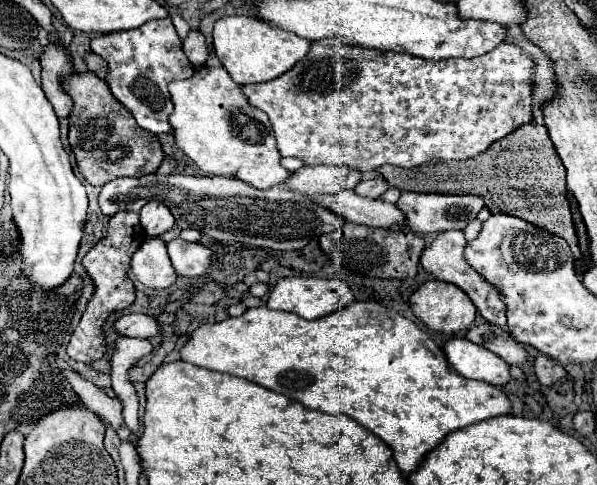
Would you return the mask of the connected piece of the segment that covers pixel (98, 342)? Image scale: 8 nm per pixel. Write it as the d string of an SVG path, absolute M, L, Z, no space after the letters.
M118 212L110 218L108 224L108 236L102 238L82 260L84 268L88 270L88 274L94 280L96 292L92 296L92 300L88 302L88 308L80 320L80 324L76 326L76 330L72 332L70 344L68 344L68 356L72 360L78 362L94 362L98 358L102 358L102 354L106 352L106 344L104 344L104 334L102 334L102 324L104 320L116 312L116 310L124 310L134 302L134 284L128 278L128 268L130 268L130 258L132 254L138 250L138 246L144 242L146 232L140 226L138 214L136 212Z

